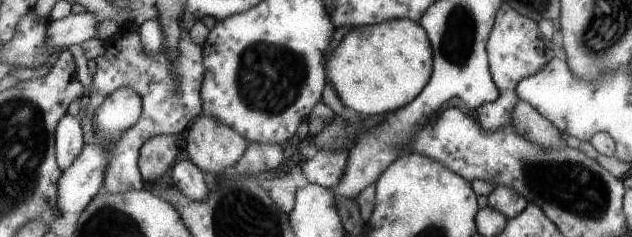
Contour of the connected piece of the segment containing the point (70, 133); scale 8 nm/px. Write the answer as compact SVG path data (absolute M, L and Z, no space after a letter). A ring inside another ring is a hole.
M65 116L56 131L56 154L62 171L79 157L86 144L84 127L78 117Z

